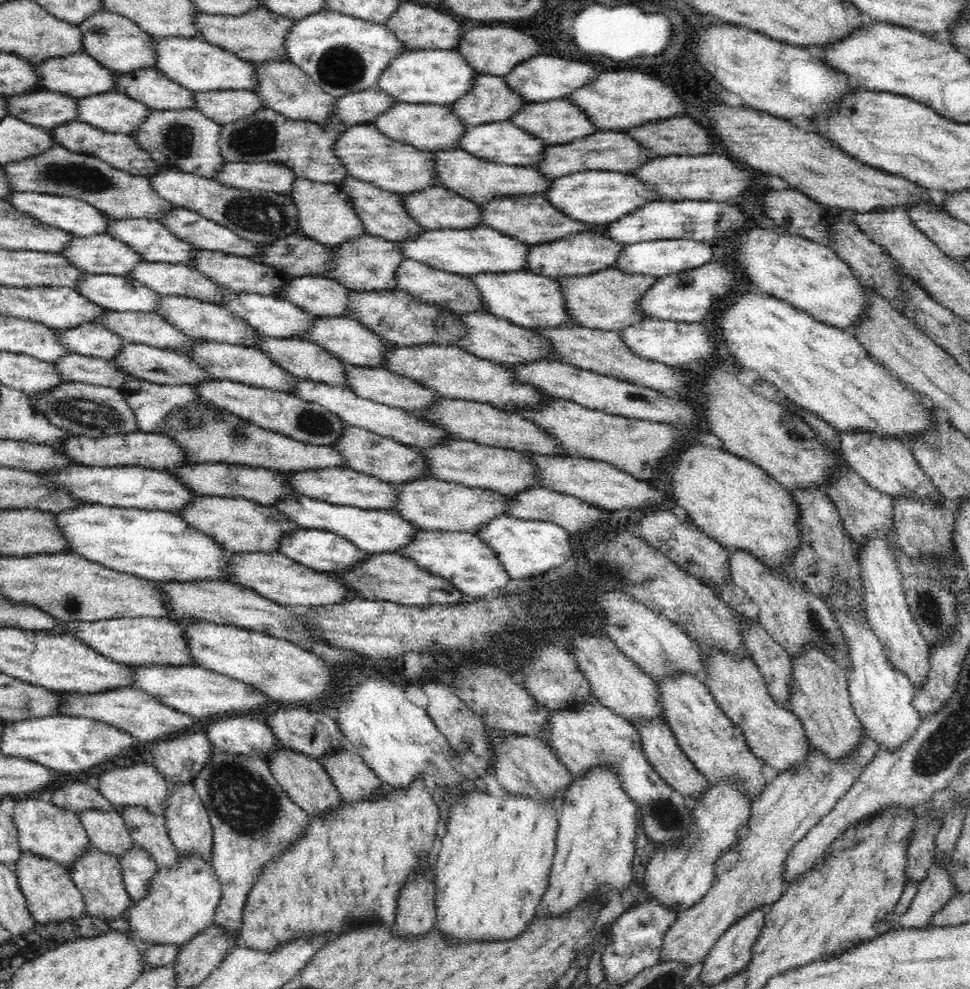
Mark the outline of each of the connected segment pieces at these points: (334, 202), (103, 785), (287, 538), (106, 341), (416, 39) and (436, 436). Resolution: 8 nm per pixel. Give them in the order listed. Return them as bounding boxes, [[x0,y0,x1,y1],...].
[[287,177,367,247],[98,759,170,816],[279,529,368,573],[54,323,128,360],[385,1,466,50],[290,379,454,448]]

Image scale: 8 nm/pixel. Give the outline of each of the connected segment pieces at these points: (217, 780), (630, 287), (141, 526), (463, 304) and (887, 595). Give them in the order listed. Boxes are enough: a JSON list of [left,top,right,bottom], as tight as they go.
[[193,749,309,939],[557,267,656,332],[53,503,231,581],[395,258,487,313],[859,533,930,688]]

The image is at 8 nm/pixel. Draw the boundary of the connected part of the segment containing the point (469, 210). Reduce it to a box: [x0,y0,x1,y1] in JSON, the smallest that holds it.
[401,185,481,229]

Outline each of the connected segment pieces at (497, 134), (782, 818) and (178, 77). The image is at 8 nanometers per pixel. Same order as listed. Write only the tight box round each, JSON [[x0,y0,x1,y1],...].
[[459,122,550,167],[659,728,879,968],[154,36,257,91]]

